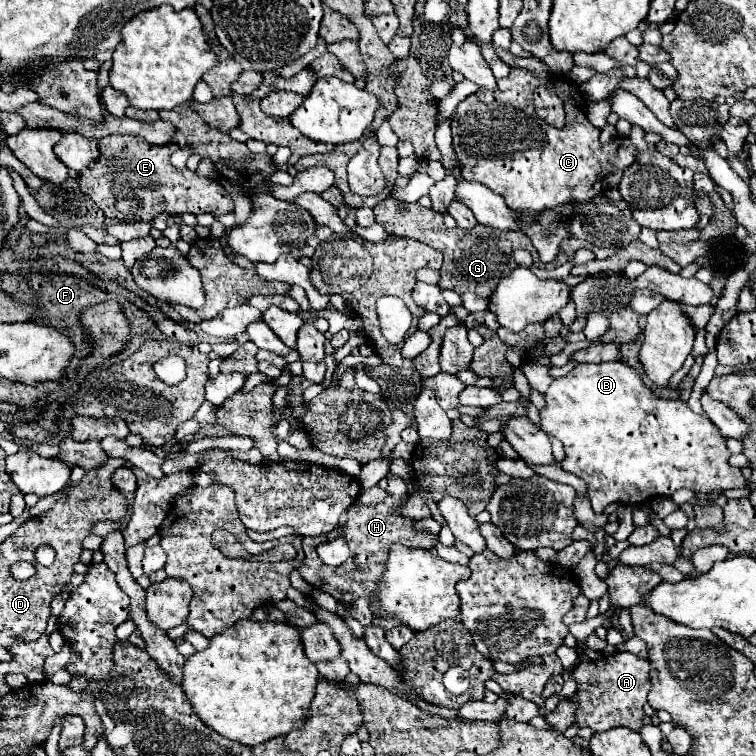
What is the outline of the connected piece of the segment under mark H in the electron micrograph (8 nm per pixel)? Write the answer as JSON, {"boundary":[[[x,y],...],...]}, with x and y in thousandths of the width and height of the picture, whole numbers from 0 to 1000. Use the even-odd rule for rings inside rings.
{"boundary":[[[511,655],[511,660],[500,668],[466,668],[460,673],[460,689],[458,697],[452,700],[452,710],[458,710],[460,721],[463,721],[463,737],[447,747],[447,750],[437,750],[431,745],[423,742],[418,724],[423,718],[429,718],[431,713],[444,710],[444,702],[450,702],[450,697],[444,697],[439,705],[431,705],[429,710],[399,710],[399,726],[405,731],[402,745],[397,747],[397,761],[399,766],[413,774],[421,776],[431,784],[437,784],[447,798],[458,798],[458,800],[468,800],[468,795],[474,792],[484,792],[489,798],[489,808],[500,816],[503,806],[497,806],[497,769],[495,769],[495,755],[508,755],[508,745],[513,742],[513,726],[521,718],[532,718],[532,721],[542,721],[542,724],[561,724],[561,726],[574,726],[579,718],[579,708],[571,708],[566,702],[550,702],[548,700],[548,687],[532,684],[529,681],[529,671],[537,665],[537,655],[534,657],[521,657],[521,655]]]}

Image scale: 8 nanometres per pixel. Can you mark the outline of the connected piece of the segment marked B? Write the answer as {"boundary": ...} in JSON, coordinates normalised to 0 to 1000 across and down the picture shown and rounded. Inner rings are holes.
{"boundary":[[[823,478],[788,483],[767,480],[751,496],[733,501],[720,528],[722,541],[714,546],[717,570],[730,573],[743,583],[749,597],[743,620],[775,636],[778,657],[788,679],[796,679],[810,663],[841,668],[865,655],[889,657],[889,652],[902,644],[918,652],[987,644],[981,623],[963,612],[966,597],[960,581],[950,573],[950,565],[934,549],[921,549],[907,530],[870,525],[852,509],[844,491]]]}

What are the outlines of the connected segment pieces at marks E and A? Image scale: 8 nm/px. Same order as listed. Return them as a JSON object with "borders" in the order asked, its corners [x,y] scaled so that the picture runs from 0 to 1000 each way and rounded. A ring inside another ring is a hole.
{"borders":[[[[143,179],[130,187],[132,213],[127,213],[127,271],[140,287],[156,287],[151,276],[151,261],[185,261],[188,276],[180,282],[190,292],[201,292],[209,282],[283,282],[299,284],[310,279],[310,266],[304,258],[294,258],[294,245],[283,237],[265,234],[251,224],[230,224],[225,218],[225,200],[235,194],[225,192],[198,192],[188,181],[175,179]]],[[[817,861],[788,874],[767,874],[759,882],[759,898],[765,903],[765,914],[757,922],[757,927],[765,933],[765,962],[778,959],[788,970],[804,967],[807,962],[833,962],[839,967],[849,964],[849,935],[860,911],[860,877],[854,872],[844,872],[831,861]]]]}

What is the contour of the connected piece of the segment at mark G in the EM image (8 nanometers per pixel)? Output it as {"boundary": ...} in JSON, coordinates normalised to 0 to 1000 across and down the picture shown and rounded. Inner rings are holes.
{"boundary":[[[511,261],[508,266],[503,266],[495,274],[495,284],[497,284],[497,292],[516,311],[548,313],[550,319],[561,319],[563,324],[569,324],[574,329],[582,329],[587,335],[587,351],[585,353],[601,356],[601,351],[603,351],[603,372],[582,372],[582,380],[598,382],[606,390],[624,385],[624,388],[632,388],[635,393],[648,393],[656,385],[659,372],[683,353],[683,345],[677,343],[677,332],[688,329],[688,327],[698,329],[706,337],[706,348],[714,356],[725,353],[725,351],[717,351],[717,345],[709,335],[709,327],[704,324],[701,313],[690,306],[669,306],[669,308],[661,308],[661,311],[643,311],[640,313],[640,306],[651,306],[651,303],[638,300],[638,298],[630,298],[624,303],[608,303],[608,300],[593,303],[587,298],[582,282],[577,282],[571,276],[563,276],[553,269],[529,271],[529,266],[524,266],[521,261]]]}

